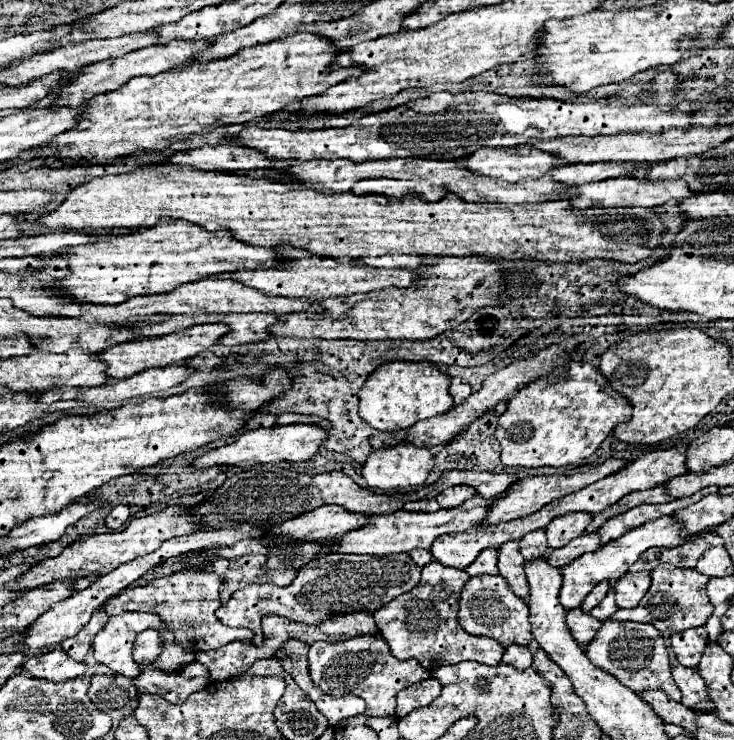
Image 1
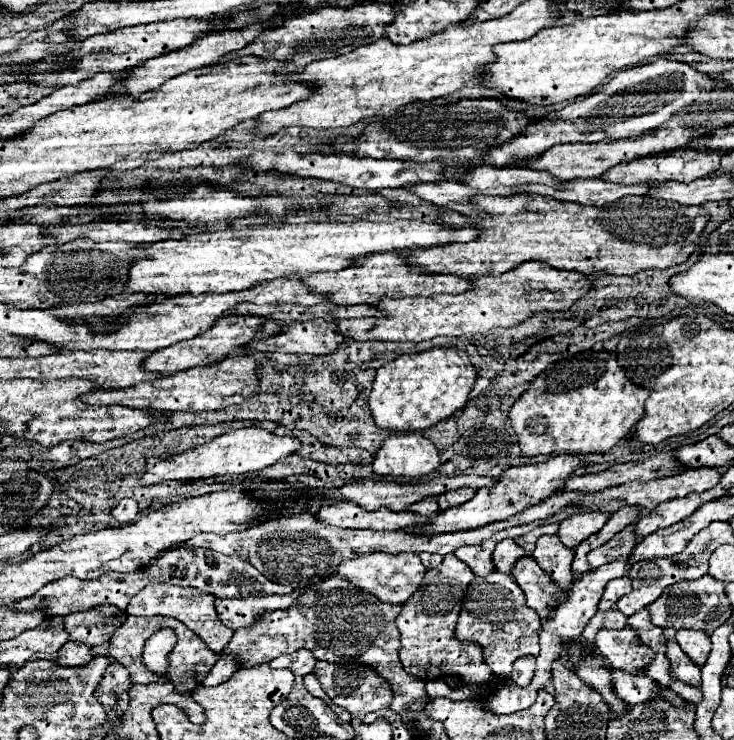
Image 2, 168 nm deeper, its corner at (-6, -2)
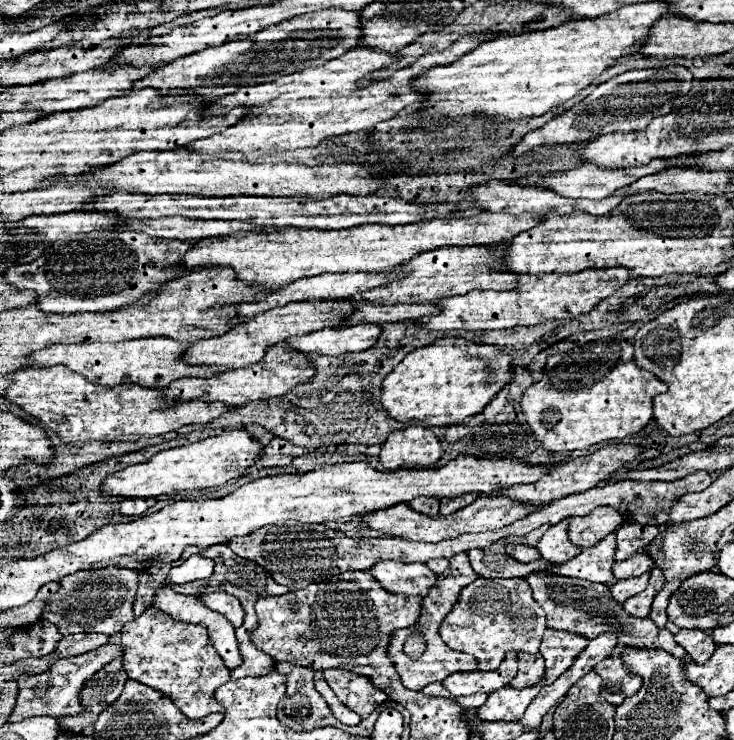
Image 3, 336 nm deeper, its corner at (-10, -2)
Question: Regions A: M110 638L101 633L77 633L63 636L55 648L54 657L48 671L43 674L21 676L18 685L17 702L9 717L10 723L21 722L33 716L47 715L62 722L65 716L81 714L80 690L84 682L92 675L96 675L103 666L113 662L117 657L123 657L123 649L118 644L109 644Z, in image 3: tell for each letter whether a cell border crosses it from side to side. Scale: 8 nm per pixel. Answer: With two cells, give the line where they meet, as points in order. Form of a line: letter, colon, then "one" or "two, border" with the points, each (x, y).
A: two, border (108, 644), (104, 643), (95, 649), (77, 655), (54, 657)

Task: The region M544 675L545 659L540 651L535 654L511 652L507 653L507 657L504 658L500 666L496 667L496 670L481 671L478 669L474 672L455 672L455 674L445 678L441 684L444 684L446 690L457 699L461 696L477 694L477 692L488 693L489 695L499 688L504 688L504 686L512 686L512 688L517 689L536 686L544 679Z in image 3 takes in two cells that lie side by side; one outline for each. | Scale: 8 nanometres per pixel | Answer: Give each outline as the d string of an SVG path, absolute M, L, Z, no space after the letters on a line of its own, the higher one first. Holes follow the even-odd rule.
M540 651L535 654L517 653L518 673L510 681L512 688L522 689L536 686L545 675L545 659Z
M507 653L500 666L496 670L474 672L455 672L441 682L446 690L452 694L455 699L461 696L477 694L477 692L488 693L495 692L499 688L509 686L510 681L518 673L517 653Z

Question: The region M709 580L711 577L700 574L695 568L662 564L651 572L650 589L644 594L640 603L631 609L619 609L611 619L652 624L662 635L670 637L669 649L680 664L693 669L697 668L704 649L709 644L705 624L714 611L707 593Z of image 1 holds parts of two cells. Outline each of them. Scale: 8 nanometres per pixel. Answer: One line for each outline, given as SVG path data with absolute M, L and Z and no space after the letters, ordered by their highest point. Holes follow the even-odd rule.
M662 564L651 572L650 589L644 594L640 603L631 609L619 609L611 616L611 619L647 622L664 636L705 626L714 611L714 606L710 603L707 593L709 580L711 577L700 574L695 568L680 568L671 564Z
M705 626L673 632L669 637L669 649L671 649L672 656L676 657L683 666L697 668L701 662L704 649L709 644Z

